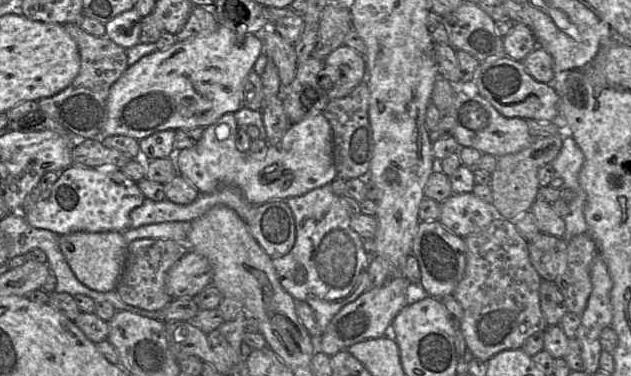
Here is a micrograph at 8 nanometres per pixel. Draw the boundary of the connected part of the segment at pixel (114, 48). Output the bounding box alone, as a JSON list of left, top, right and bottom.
[39,24,128,139]

